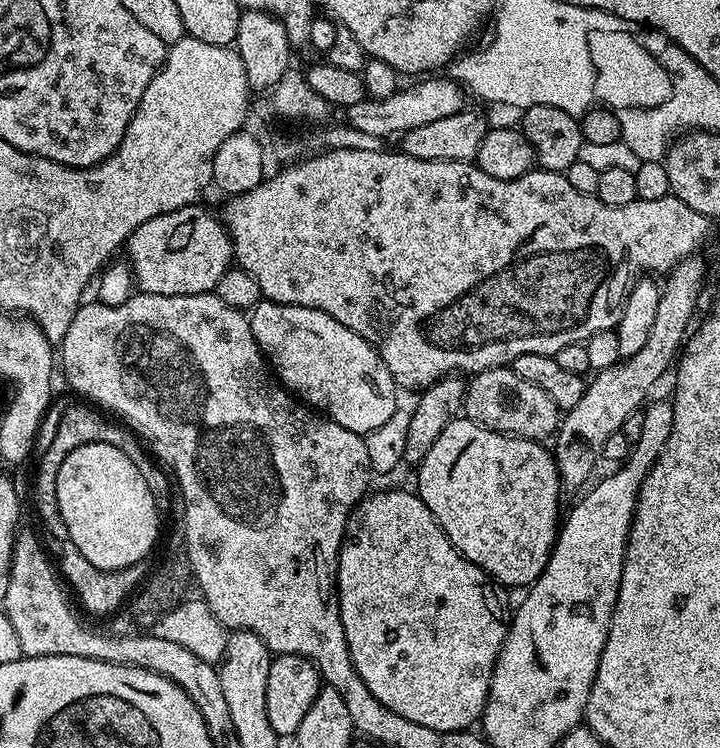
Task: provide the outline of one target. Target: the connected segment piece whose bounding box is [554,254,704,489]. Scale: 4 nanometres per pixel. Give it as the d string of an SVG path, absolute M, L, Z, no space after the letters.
M696 254L690 255L675 264L671 272L667 273L665 280L668 281L663 281L658 298L658 314L654 317L654 326L650 329L642 350L638 350L638 354L621 359L620 363L614 366L599 369L593 375L596 377L587 381L577 406L563 413L560 427L556 429L554 437L554 455L560 483L565 489L583 489L593 479L595 460L598 460L602 446L606 446L606 438L621 431L626 418L645 407L646 401L653 395L652 387L667 374L668 367L670 372L677 363L686 337L693 327L692 315L700 304L700 291L704 288L704 264L700 258Z

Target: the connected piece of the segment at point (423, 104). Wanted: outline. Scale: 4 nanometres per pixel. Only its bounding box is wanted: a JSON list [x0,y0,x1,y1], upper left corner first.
[346,74,465,138]

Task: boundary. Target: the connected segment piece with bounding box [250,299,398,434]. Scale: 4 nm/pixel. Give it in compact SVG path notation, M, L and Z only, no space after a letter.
M263 299L252 309L250 319L254 338L273 373L309 408L338 422L338 426L361 434L378 430L396 412L398 385L383 358L330 314Z

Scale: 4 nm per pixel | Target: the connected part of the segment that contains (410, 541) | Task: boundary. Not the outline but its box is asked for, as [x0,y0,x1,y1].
[336,491,509,732]

